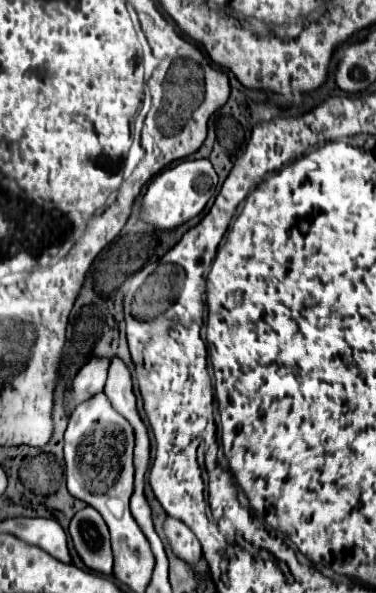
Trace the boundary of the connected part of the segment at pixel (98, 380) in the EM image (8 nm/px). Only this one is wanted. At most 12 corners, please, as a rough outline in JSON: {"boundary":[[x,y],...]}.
{"boundary":[[95,355],[75,375],[73,405],[103,391],[109,357]]}

